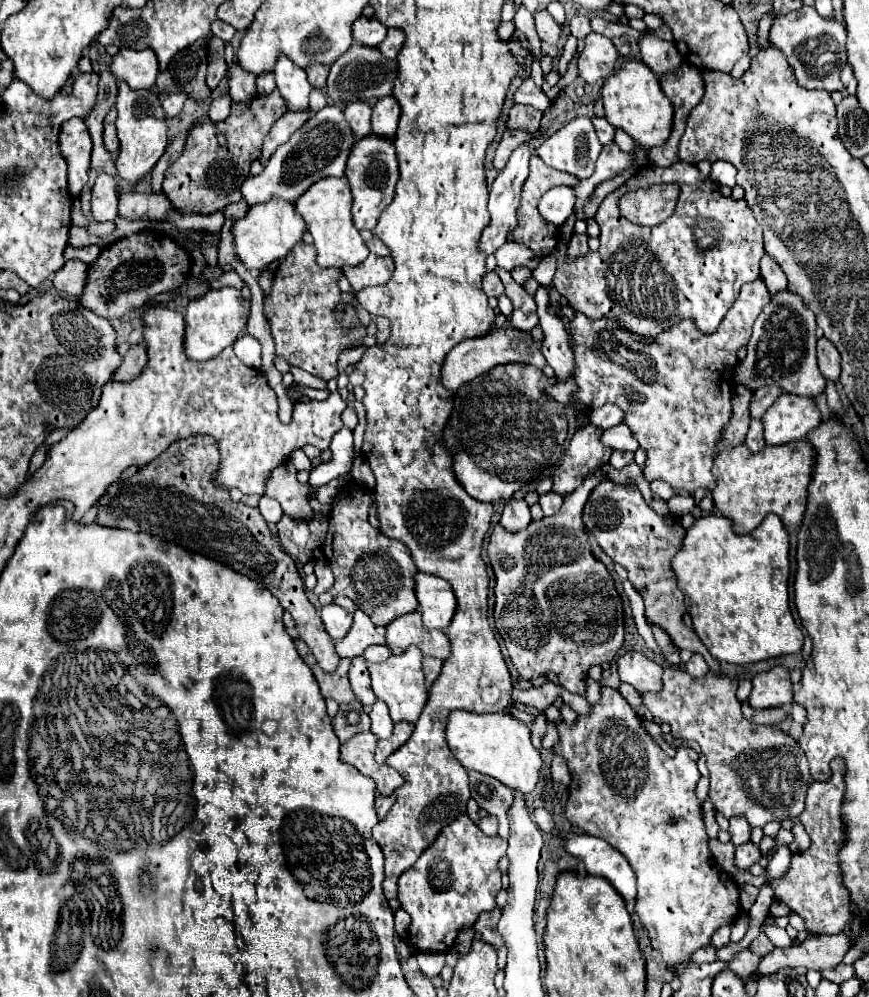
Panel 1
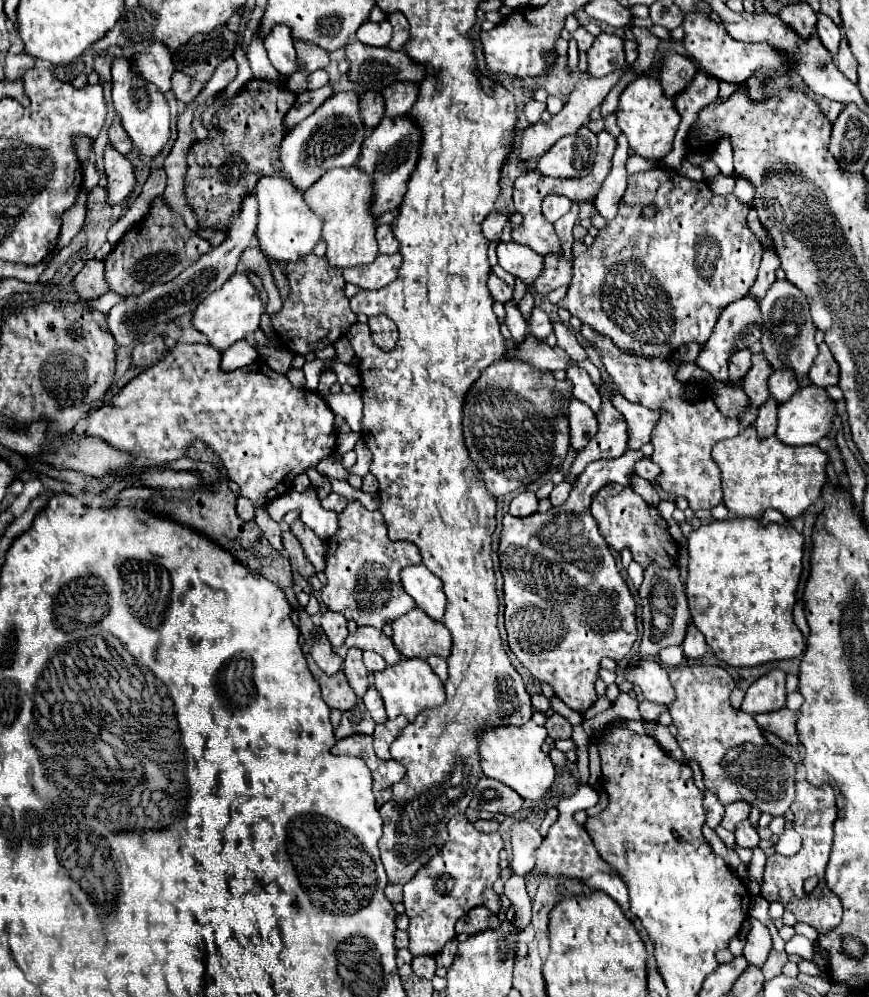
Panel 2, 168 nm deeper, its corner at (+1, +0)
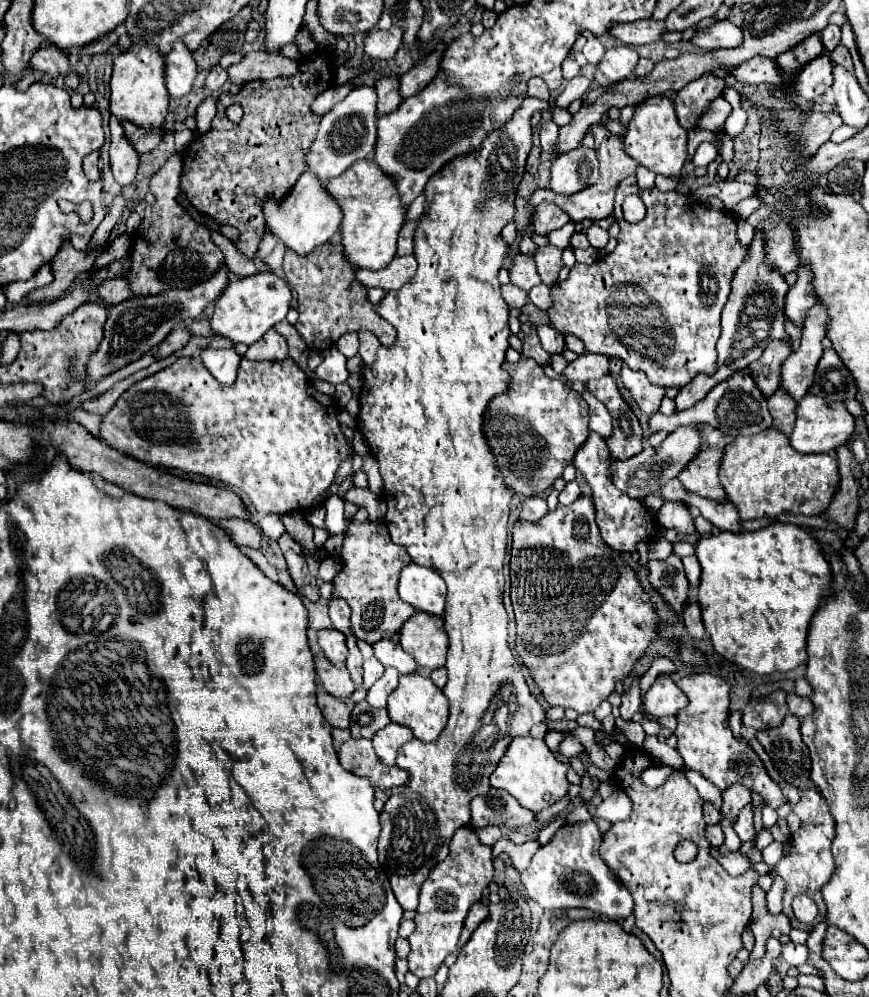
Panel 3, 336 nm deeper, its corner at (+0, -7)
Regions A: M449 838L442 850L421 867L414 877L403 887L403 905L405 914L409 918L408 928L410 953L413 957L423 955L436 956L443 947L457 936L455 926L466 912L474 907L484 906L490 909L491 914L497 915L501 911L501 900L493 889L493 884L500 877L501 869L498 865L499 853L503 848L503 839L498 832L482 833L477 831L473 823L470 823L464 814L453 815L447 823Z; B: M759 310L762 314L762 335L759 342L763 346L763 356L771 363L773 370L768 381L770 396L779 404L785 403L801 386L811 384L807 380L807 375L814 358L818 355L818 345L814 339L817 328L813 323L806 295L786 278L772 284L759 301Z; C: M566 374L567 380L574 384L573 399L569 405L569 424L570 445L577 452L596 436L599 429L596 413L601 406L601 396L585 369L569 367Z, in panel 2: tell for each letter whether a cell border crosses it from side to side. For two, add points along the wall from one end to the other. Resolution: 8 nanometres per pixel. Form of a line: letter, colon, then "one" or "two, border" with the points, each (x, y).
A: one
B: two, border (773, 371), (777, 369), (791, 369), (801, 385)
C: two, border (573, 398), (580, 400), (595, 414)

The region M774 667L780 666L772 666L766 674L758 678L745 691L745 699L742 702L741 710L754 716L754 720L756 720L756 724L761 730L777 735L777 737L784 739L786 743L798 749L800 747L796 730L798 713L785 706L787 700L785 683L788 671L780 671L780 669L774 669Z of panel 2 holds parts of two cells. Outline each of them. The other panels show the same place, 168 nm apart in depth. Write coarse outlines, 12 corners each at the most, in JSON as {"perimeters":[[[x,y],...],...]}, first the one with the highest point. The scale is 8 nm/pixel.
{"perimeters":[[[772,666],[747,691],[741,710],[778,711],[787,700],[786,676]],[[784,706],[755,715],[761,730],[798,749],[797,712]]]}

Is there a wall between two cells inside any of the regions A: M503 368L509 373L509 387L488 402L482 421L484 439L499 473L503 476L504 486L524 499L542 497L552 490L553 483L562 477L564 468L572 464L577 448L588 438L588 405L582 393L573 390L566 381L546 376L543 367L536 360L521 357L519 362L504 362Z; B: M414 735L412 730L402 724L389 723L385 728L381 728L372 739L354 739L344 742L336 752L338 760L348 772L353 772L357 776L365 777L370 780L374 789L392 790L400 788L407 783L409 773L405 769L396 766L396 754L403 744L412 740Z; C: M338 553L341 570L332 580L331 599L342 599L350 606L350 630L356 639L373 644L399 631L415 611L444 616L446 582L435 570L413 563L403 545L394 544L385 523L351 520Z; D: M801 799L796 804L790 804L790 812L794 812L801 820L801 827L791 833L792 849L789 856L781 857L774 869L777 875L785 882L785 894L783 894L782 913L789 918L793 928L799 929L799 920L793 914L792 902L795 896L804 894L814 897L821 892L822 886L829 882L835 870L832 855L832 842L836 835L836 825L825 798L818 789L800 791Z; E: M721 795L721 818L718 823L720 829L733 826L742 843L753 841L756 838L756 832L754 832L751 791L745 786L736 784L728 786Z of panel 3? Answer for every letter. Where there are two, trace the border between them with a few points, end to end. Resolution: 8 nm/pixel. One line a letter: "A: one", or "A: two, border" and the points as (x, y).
A: one
B: two, border (372, 739), (372, 748), (378, 759), (385, 765), (395, 765)
C: two, border (412, 563), (407, 564), (400, 571), (397, 593), (415, 610)
D: one
E: two, border (751, 805), (749, 804), (737, 816), (733, 825)

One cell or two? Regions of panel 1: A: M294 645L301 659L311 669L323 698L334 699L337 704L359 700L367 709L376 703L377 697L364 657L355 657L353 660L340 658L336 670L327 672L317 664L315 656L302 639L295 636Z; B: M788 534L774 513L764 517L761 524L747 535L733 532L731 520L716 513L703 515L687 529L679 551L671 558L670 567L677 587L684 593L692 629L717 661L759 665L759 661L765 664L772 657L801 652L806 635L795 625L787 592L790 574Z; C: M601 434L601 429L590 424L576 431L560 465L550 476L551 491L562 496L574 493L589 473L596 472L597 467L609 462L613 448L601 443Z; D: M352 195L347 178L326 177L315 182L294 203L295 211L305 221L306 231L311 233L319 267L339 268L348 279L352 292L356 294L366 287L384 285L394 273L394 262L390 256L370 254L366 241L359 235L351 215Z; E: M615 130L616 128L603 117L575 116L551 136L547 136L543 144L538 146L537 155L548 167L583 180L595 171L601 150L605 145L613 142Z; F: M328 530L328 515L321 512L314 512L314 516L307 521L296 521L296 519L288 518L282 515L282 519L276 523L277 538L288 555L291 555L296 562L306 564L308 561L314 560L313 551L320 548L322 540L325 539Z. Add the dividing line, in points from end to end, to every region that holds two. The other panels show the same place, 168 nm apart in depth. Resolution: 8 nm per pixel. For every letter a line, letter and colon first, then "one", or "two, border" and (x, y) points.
A: two, border (352, 660), (347, 676), (350, 689), (356, 699)
B: one
C: one
D: two, border (370, 254), (361, 262), (346, 265), (342, 269)
E: two, border (591, 118), (592, 126), (603, 146)
F: one

